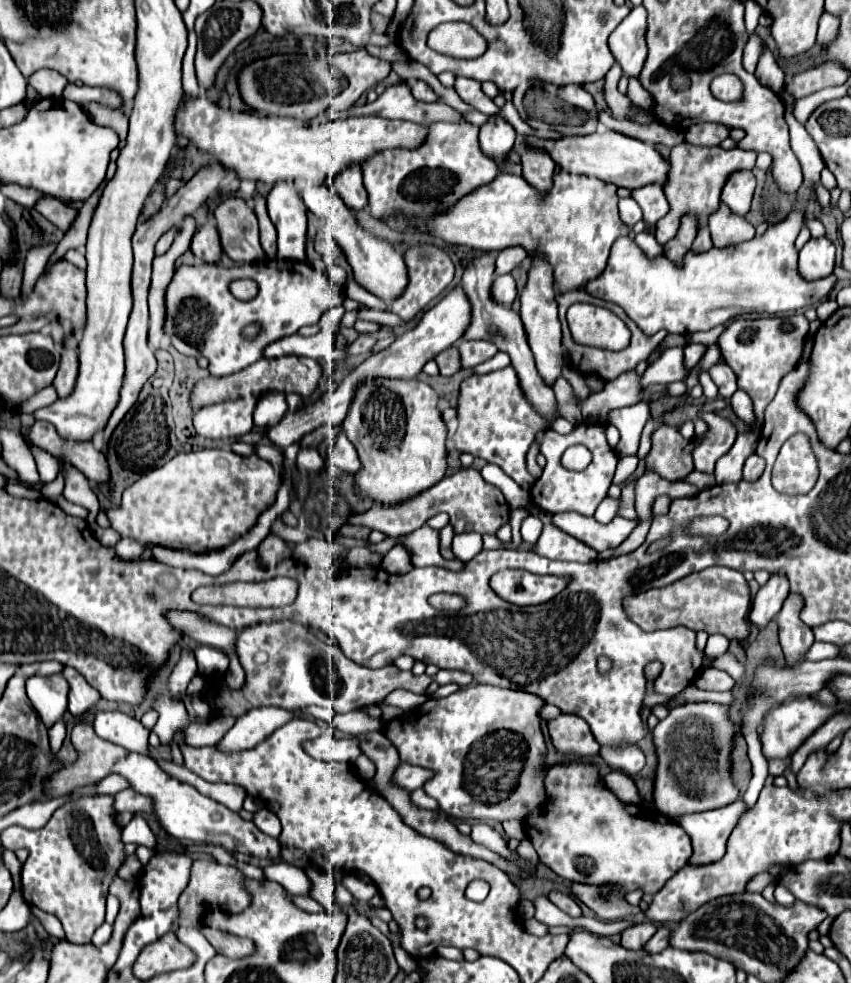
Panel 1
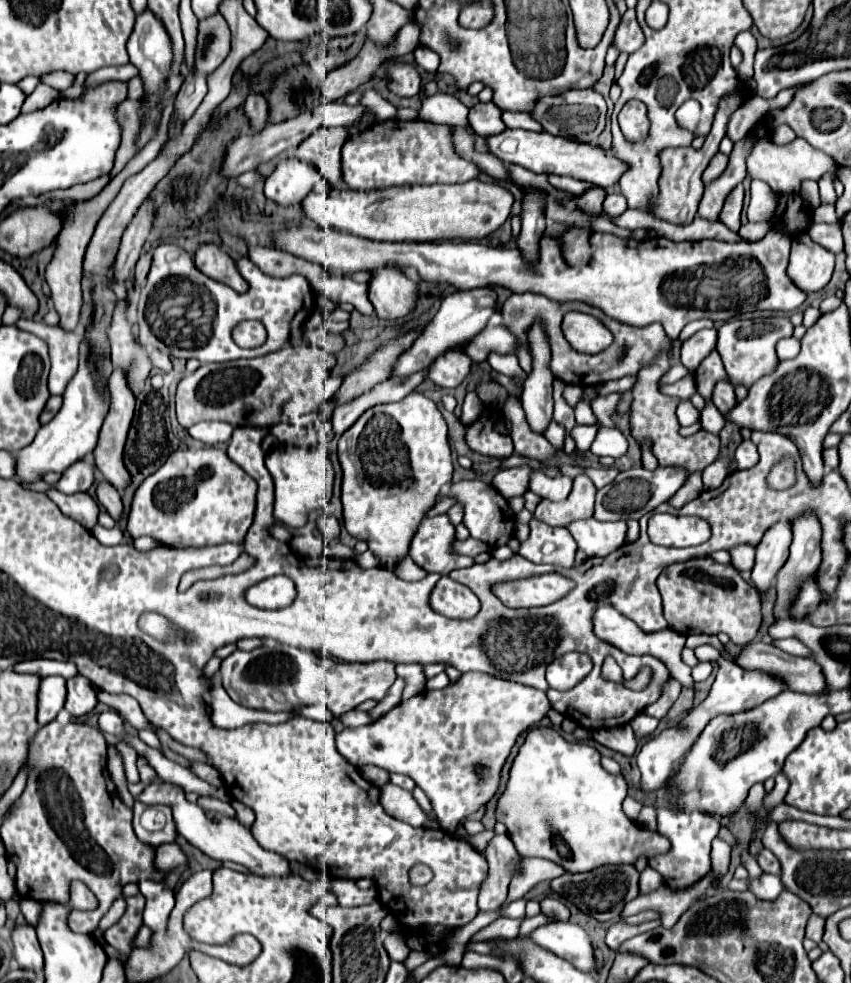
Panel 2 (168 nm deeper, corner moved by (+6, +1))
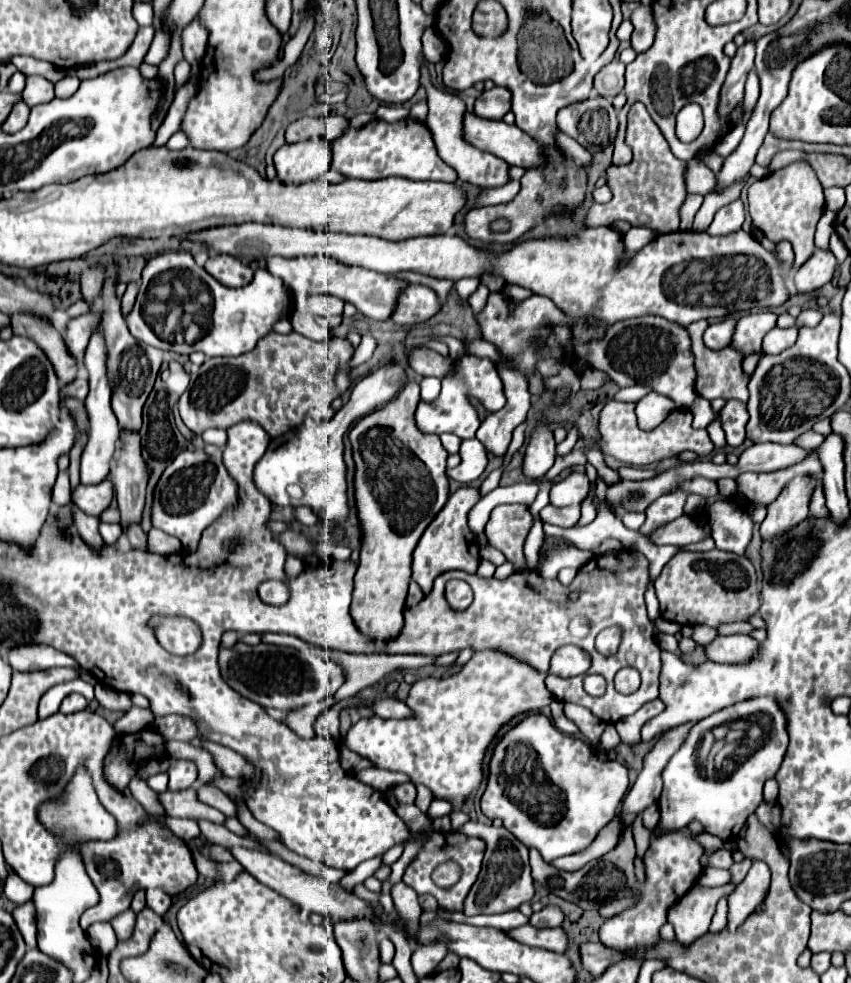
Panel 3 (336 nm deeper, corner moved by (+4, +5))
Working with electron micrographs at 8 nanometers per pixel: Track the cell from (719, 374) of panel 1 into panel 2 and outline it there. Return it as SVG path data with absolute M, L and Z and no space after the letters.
M719 382L713 390L713 404L717 406L717 410L727 416L733 406L737 404L737 398L735 398L735 392L733 392L733 386L729 382Z

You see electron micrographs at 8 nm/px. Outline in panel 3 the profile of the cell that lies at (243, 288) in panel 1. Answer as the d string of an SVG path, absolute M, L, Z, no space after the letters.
M227 254L209 256L209 260L205 262L205 270L213 278L217 278L223 286L231 286L231 288L245 286L253 278L253 270L249 266L245 266L241 260Z

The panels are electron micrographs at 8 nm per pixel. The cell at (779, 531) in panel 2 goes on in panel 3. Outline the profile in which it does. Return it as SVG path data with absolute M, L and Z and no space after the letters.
M795 476L783 488L779 498L767 506L767 518L761 524L763 542L771 542L785 536L809 516L807 502L811 498L811 486L815 486L815 478L817 476Z

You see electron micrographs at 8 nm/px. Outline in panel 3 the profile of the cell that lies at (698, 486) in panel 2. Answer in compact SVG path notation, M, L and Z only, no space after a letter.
M681 488L673 490L671 494L665 494L663 498L657 498L645 512L647 520L641 526L641 532L647 536L647 530L651 530L651 526L659 526L659 524L679 518L683 514L687 498L689 498L689 492L685 492Z

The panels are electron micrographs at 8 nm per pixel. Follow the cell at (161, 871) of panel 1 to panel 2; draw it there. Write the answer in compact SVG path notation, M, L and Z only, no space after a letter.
M163 890L161 896L147 900L145 912L143 912L143 922L145 926L151 928L151 932L165 932L167 918L175 906L175 896L171 890Z

